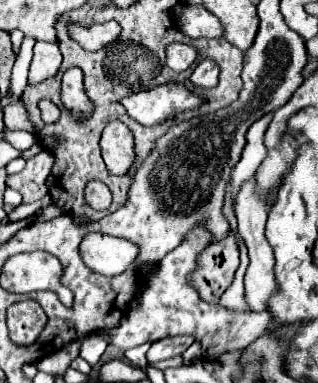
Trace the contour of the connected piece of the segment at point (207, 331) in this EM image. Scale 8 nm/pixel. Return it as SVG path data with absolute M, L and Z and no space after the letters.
M197 224L185 236L183 244L179 244L163 258L159 272L143 284L139 294L139 308L129 310L125 318L121 319L119 327L102 333L108 344L123 345L125 351L145 342L157 342L167 336L193 334L199 342L203 342L203 356L215 358L223 352L245 348L259 336L267 334L273 322L269 312L247 312L247 316L231 316L231 312L219 308L219 304L201 300L197 288L191 284L191 274L197 270L197 258L211 242L211 232L205 228L205 224Z

